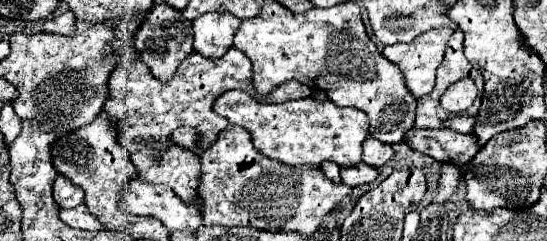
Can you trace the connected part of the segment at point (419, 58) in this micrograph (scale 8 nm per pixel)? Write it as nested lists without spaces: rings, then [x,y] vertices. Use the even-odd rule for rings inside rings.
[[[433,29],[409,43],[395,43],[383,49],[383,55],[403,71],[407,87],[417,99],[435,87],[435,71],[451,35],[451,29]]]

